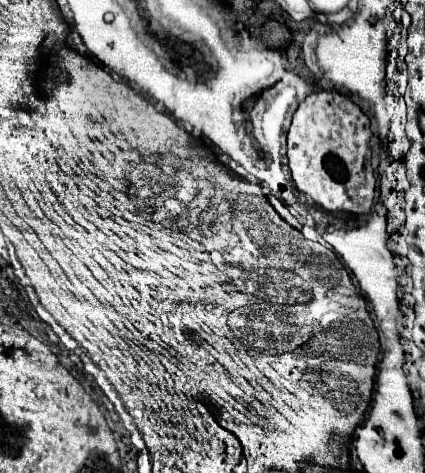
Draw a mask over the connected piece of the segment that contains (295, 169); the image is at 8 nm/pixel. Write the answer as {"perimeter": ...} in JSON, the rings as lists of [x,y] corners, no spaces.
{"perimeter":[[[337,91],[311,93],[299,103],[299,109],[293,113],[293,123],[287,133],[287,159],[289,171],[297,189],[309,195],[325,211],[345,211],[345,213],[369,213],[375,195],[375,175],[371,167],[371,149],[369,149],[371,129],[367,115],[349,99]]]}

